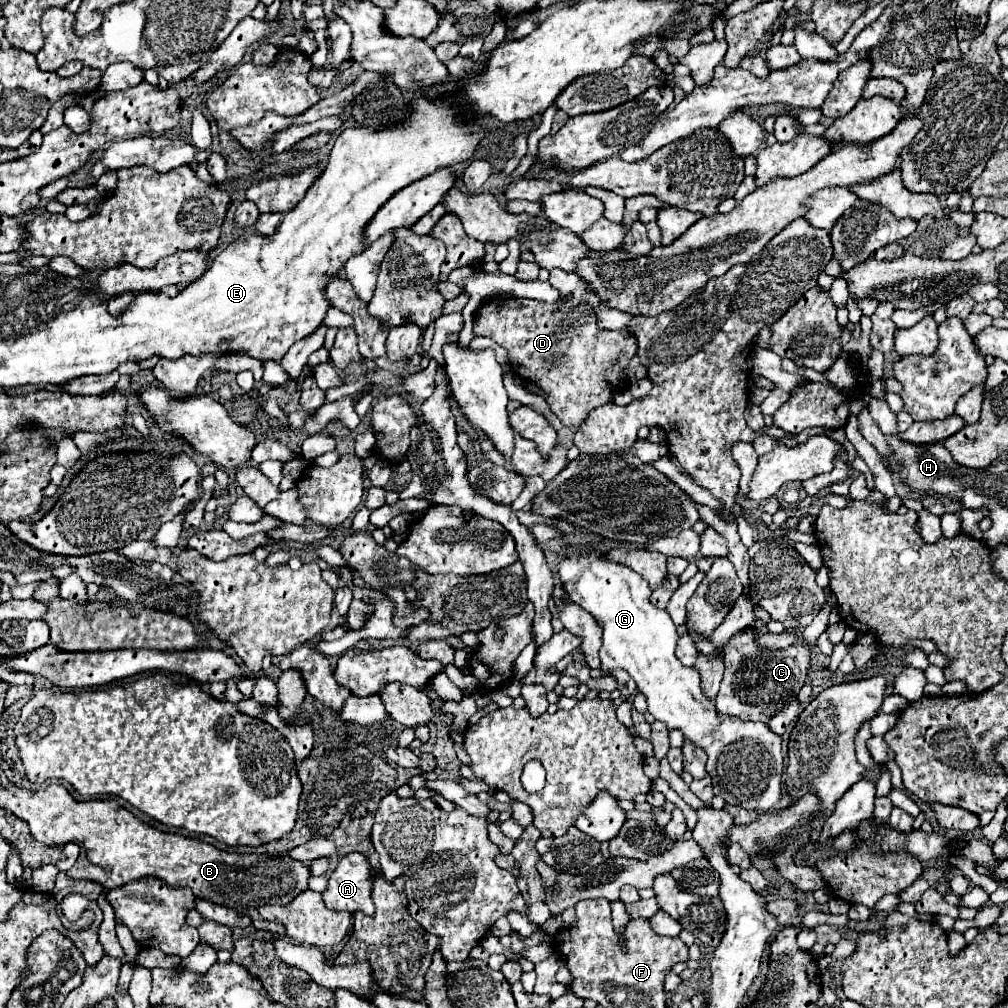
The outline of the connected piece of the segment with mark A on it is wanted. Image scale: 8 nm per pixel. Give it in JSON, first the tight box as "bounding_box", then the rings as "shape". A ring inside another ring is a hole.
{"bounding_box":[321,852,375,914],"shape":[[[359,852],[343,856],[335,870],[327,878],[327,890],[321,894],[323,902],[331,910],[361,910],[373,914],[375,906],[371,900],[371,864]]]}

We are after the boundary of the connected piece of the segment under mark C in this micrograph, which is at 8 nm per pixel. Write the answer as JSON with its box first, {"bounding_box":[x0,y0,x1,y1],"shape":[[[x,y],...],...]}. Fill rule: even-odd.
{"bounding_box":[715,628,811,722],"shape":[[[751,628],[729,640],[729,644],[723,648],[723,658],[725,674],[715,700],[717,710],[741,720],[769,722],[781,708],[797,698],[811,668],[811,648],[807,644],[793,644],[785,650],[757,648]]]}

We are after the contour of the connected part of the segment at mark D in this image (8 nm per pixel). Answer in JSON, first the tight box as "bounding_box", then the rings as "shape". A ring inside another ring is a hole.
{"bounding_box":[473,268,637,428],"shape":[[[553,268],[548,281],[559,290],[563,302],[547,304],[529,298],[494,298],[473,316],[473,332],[505,346],[513,372],[523,380],[537,382],[546,393],[551,411],[565,426],[577,428],[589,416],[589,410],[609,404],[613,394],[627,386],[625,368],[633,354],[637,354],[637,338],[597,326],[595,308],[605,306],[605,300],[575,272]],[[565,302],[579,304],[569,306]]]}

